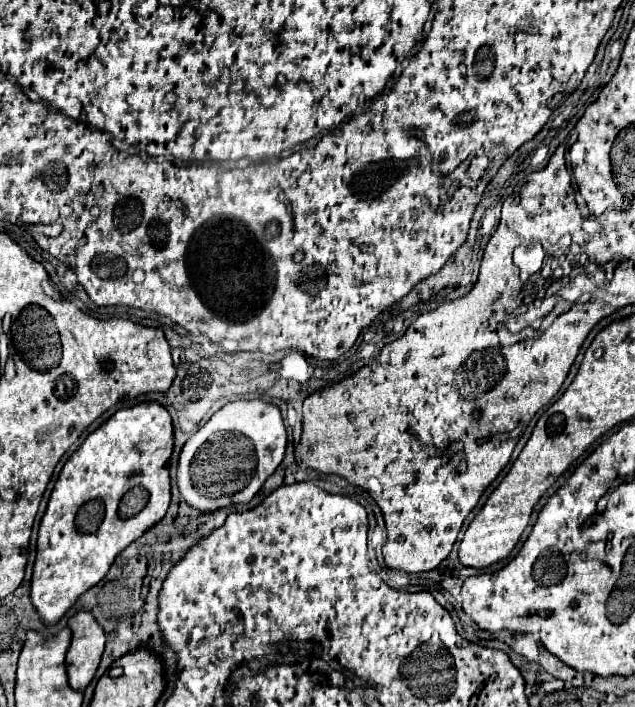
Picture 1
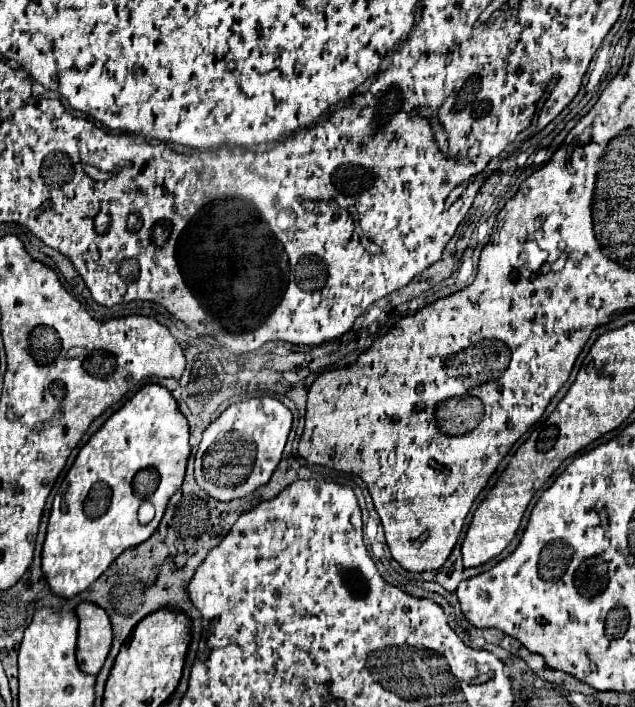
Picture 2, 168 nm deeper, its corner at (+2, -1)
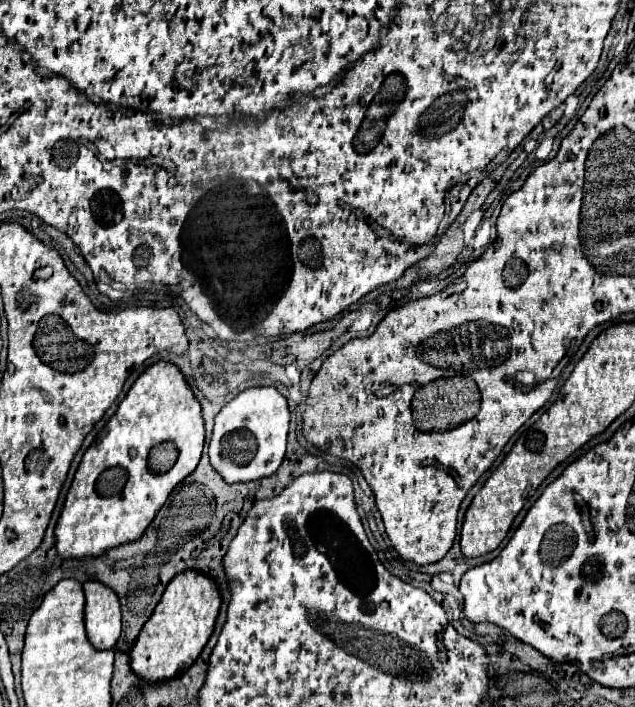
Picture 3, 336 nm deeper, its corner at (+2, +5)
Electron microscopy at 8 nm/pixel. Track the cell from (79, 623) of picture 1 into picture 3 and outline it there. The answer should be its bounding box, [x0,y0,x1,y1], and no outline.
[83,580,121,648]

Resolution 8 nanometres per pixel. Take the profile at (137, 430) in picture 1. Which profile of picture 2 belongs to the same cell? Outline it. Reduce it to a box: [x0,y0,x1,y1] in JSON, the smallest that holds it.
[41,384,189,598]

